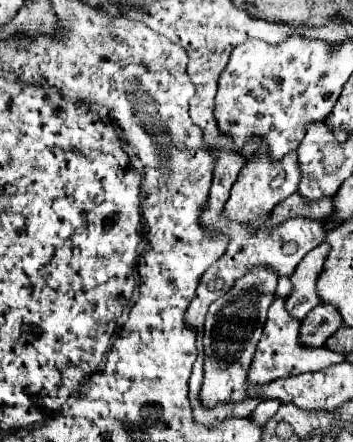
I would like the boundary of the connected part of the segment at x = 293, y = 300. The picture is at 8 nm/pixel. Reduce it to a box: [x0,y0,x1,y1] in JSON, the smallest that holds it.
[287,243,329,321]

